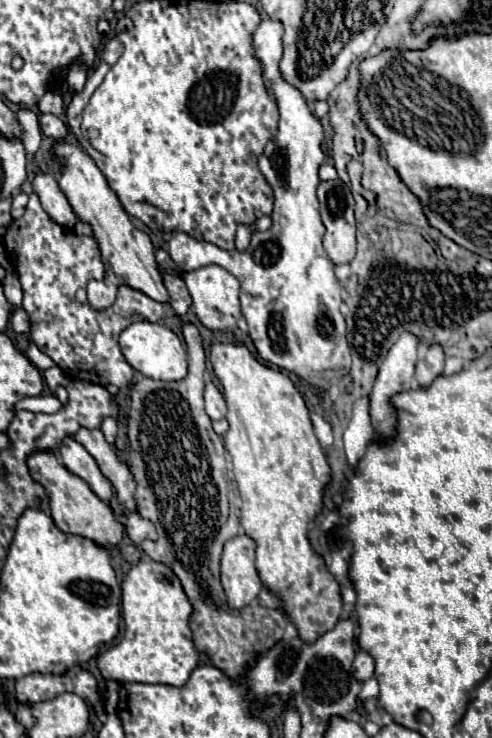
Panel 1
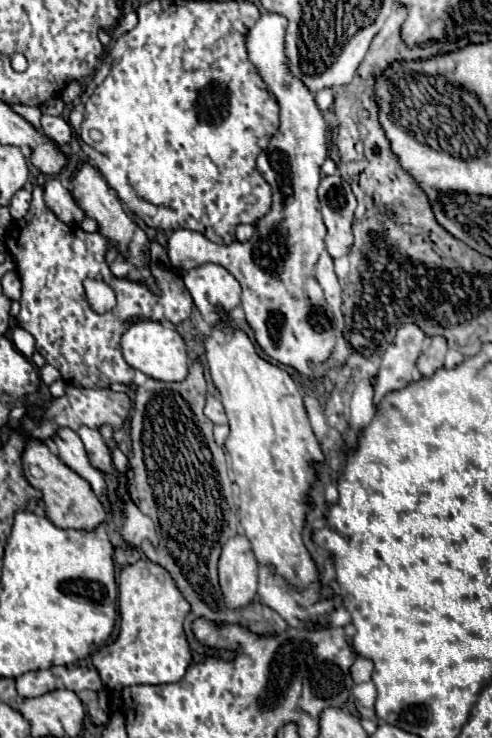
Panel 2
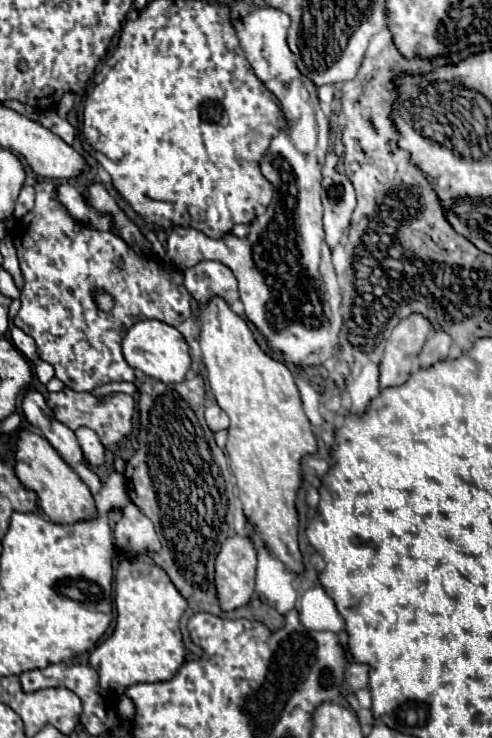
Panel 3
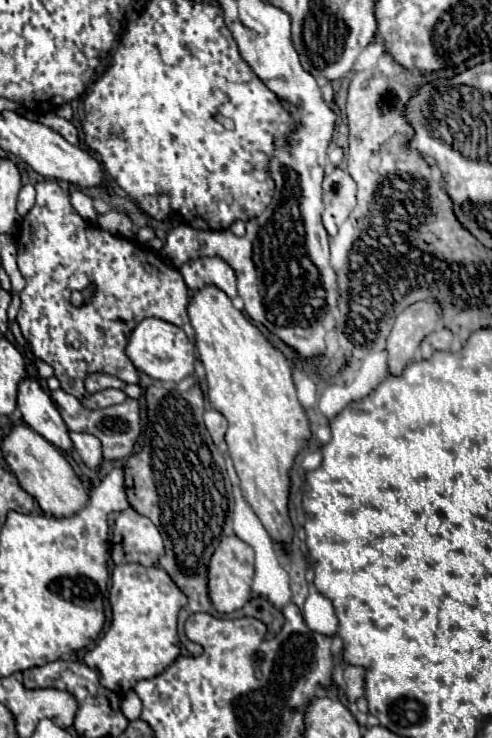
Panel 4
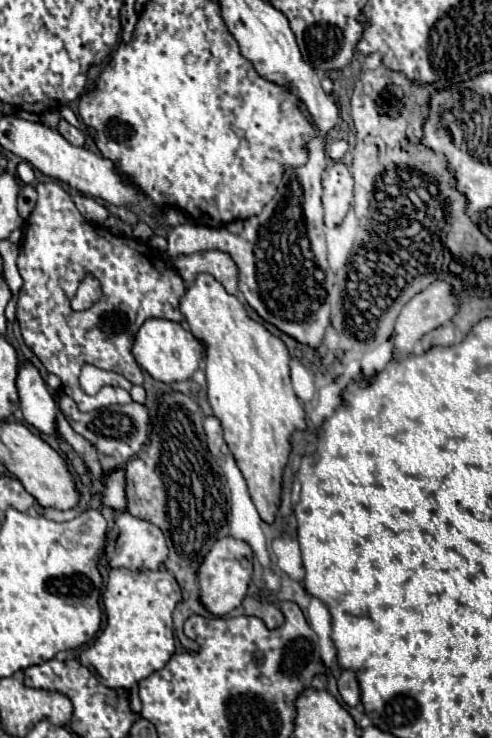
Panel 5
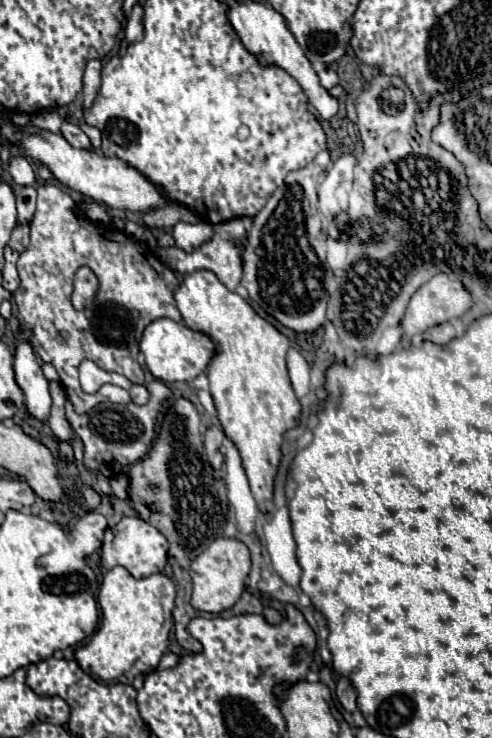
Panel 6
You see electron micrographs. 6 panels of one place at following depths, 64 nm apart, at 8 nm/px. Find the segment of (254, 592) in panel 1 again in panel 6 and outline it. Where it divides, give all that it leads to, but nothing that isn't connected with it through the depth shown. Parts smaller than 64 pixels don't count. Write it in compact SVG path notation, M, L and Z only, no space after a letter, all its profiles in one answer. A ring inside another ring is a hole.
M216 538L192 562L192 582L194 582L192 606L210 614L230 610L246 590L248 574L250 574L250 550L246 548L246 544L236 538Z

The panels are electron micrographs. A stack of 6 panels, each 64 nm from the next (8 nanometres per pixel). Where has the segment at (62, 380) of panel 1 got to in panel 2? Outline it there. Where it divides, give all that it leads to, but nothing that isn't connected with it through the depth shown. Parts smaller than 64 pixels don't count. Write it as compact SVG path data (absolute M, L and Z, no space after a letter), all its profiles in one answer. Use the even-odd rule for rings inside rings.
M46 364L44 368L40 368L40 378L42 378L42 382L44 382L46 386L50 386L50 384L56 382L56 380L62 380L60 372L50 364Z

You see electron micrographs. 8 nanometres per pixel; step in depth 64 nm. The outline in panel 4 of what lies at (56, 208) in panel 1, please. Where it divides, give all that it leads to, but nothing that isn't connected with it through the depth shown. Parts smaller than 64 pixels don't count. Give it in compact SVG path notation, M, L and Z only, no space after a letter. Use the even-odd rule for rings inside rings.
M72 190L72 192L70 192L70 204L74 206L74 210L76 210L84 220L88 220L88 222L94 222L94 220L96 220L98 212L96 212L94 206L92 206L92 198L88 198L86 194L82 194L80 190Z

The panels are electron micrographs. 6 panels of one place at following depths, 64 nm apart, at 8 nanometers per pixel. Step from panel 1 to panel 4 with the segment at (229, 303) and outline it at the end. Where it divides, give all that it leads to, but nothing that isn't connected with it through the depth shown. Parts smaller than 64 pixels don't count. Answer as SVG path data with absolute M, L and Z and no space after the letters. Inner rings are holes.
M198 258L180 268L184 282L190 290L202 290L206 286L220 288L228 298L236 298L234 270L222 258Z

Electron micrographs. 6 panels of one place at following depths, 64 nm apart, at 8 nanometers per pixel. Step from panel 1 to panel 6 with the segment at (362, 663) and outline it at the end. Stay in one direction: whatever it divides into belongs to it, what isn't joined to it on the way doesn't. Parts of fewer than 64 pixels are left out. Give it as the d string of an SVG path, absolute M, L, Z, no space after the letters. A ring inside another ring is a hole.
M342 676L338 680L338 686L336 686L336 696L340 700L340 704L348 710L348 712L356 712L358 710L358 704L356 704L356 690L350 682L350 678Z

